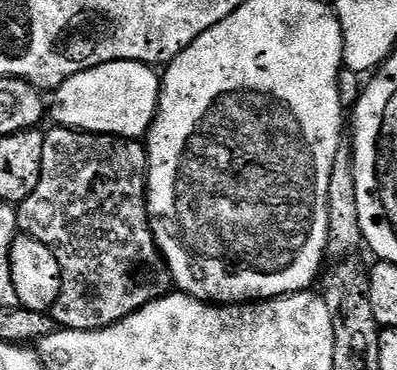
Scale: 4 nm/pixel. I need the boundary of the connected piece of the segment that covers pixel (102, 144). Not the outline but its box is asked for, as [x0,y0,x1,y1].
[17,127,172,330]

